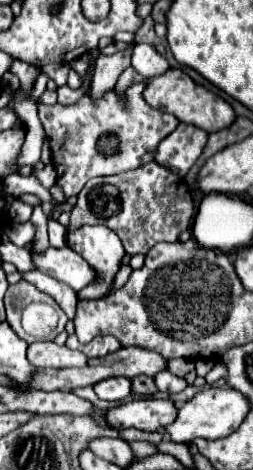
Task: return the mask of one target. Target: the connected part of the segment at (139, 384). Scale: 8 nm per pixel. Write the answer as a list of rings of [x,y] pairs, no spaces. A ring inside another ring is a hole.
[[[134,377],[132,379],[132,393],[138,393],[138,395],[154,395],[158,389],[156,389],[156,383],[152,381],[152,377]]]

